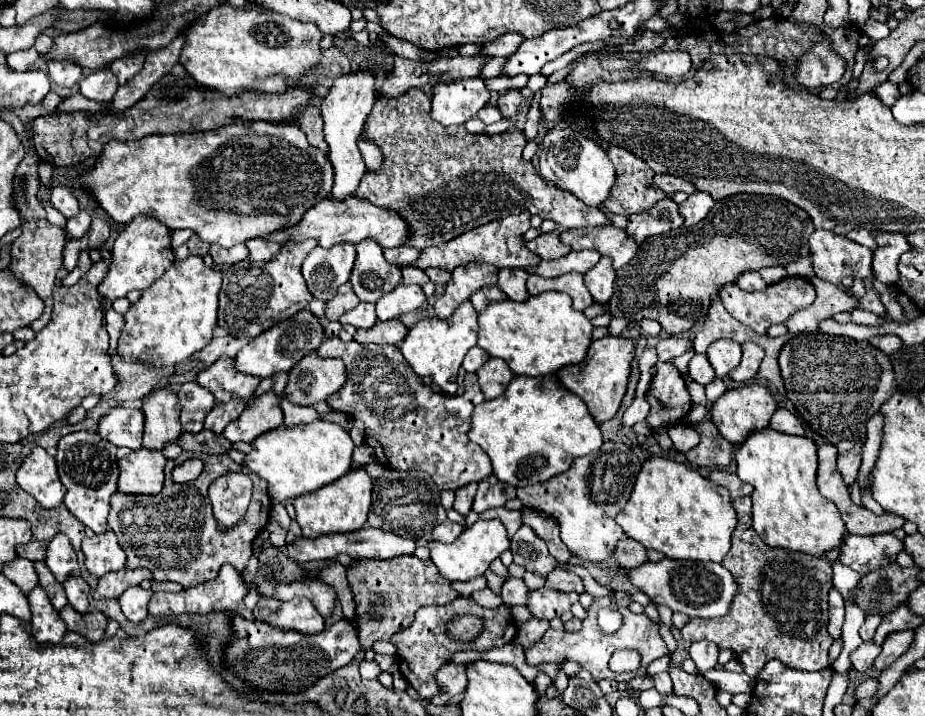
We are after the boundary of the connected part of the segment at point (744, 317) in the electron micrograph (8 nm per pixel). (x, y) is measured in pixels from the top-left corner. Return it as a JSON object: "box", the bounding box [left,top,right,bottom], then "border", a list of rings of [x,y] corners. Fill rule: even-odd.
{"box":[719,278,815,334],"border":[[[785,278],[777,284],[769,284],[765,290],[761,292],[745,292],[737,286],[737,282],[731,282],[727,286],[721,286],[721,292],[719,292],[719,298],[721,302],[725,304],[727,312],[737,318],[739,322],[743,322],[745,326],[753,328],[757,334],[765,334],[769,326],[773,324],[781,324],[785,322],[795,310],[801,310],[809,304],[813,304],[815,300],[815,290],[811,286],[809,280],[805,278]]]}

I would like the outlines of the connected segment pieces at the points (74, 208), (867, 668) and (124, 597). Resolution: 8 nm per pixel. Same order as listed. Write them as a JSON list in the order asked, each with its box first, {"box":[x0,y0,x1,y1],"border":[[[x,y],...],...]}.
[{"box":[51,186,79,218],"border":[[[55,186],[51,190],[51,204],[55,210],[59,210],[65,218],[73,218],[77,212],[79,212],[79,206],[77,206],[77,198],[71,194],[69,188],[63,188],[63,186]]]},{"box":[851,642,881,676],"border":[[[863,642],[853,654],[851,654],[851,668],[863,676],[867,676],[873,670],[873,662],[879,656],[881,646],[875,646],[873,642]]]},{"box":[119,586,153,624],"border":[[[133,586],[133,588],[125,590],[119,598],[119,604],[121,604],[121,610],[127,616],[127,620],[131,620],[135,624],[143,622],[149,616],[147,614],[147,604],[149,604],[151,596],[153,596],[153,592],[143,590],[141,586]]]}]

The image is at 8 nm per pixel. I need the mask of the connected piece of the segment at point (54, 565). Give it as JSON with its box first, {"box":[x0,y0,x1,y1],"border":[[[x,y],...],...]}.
{"box":[45,534,79,582],"border":[[[57,534],[51,544],[47,546],[47,558],[45,558],[47,568],[53,572],[57,582],[65,582],[69,576],[79,576],[79,564],[77,564],[77,554],[73,546],[69,544],[65,534]]]}

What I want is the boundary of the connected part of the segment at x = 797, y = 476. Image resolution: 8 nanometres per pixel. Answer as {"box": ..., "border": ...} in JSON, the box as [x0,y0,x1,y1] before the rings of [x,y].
{"box":[735,428,847,558],"border":[[[771,428],[757,430],[739,446],[735,460],[737,476],[753,486],[753,528],[767,546],[823,558],[843,542],[847,530],[841,514],[817,490],[817,446],[811,438],[789,436]]]}

